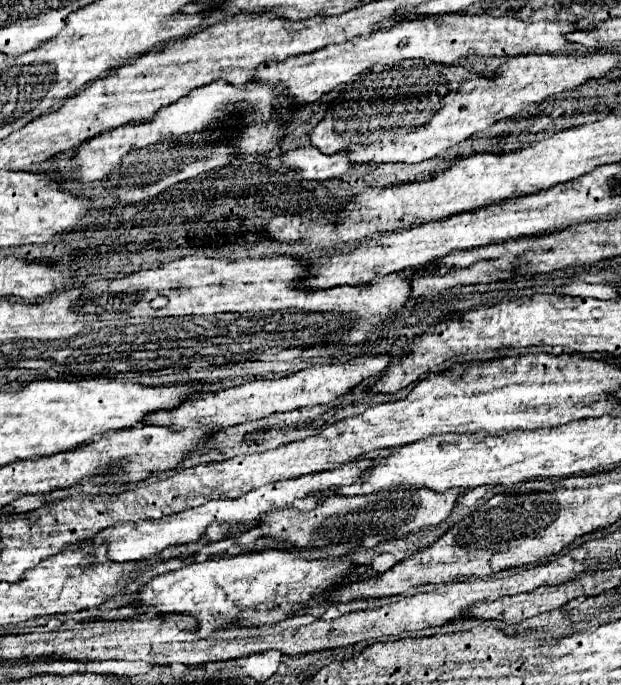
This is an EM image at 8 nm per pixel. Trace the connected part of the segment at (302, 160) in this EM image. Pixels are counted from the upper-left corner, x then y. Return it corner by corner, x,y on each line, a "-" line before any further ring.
311,144
291,148
281,156
281,162
283,166
299,172
305,180
327,180
345,174
353,168
353,164
343,152
335,156
327,156

